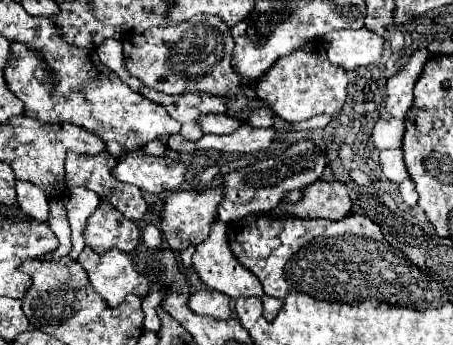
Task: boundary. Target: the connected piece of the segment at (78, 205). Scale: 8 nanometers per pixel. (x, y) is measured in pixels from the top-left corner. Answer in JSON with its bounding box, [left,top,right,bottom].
[65,187,99,227]

